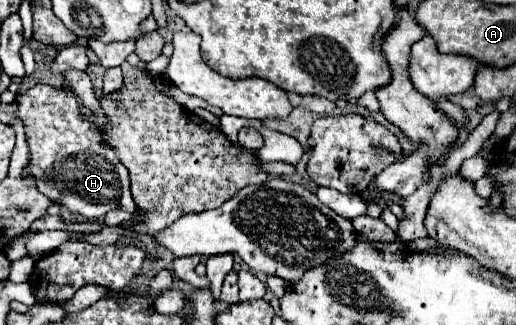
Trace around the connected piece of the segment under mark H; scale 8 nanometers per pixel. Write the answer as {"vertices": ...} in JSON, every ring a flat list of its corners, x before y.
{"vertices":[[35,85,19,97,17,117,25,123,31,151,25,173,37,179,43,195,73,213,85,215,89,221,97,221,113,209,137,213,125,165,113,149,101,145,101,135,93,133,93,125,79,113,77,99,71,91]]}

